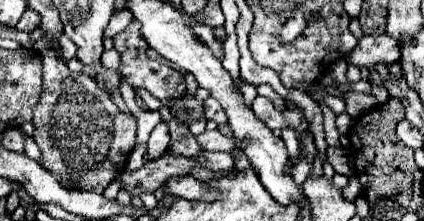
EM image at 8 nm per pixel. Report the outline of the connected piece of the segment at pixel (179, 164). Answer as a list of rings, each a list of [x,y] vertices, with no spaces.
[[[164,153],[158,161],[150,161],[134,173],[120,173],[118,179],[132,195],[140,195],[144,191],[154,193],[170,177],[188,175],[192,169],[198,169],[198,167],[202,165],[194,157]]]

